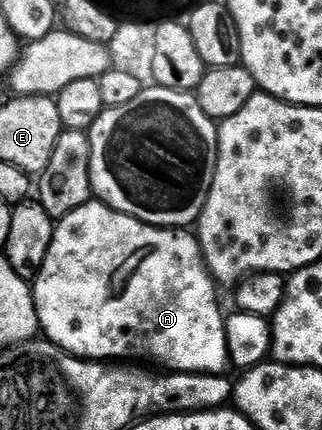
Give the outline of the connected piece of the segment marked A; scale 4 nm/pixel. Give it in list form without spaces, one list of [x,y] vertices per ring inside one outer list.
[[[93,198],[88,203],[78,206],[70,214],[66,214],[61,220],[55,221],[56,229],[54,238],[50,242],[50,254],[46,254],[46,262],[42,262],[40,275],[31,285],[32,297],[36,303],[36,313],[40,319],[40,332],[53,344],[57,344],[62,350],[66,350],[72,356],[78,356],[82,360],[94,360],[97,362],[148,362],[153,360],[161,364],[161,369],[168,372],[214,372],[217,374],[229,367],[228,343],[226,342],[226,312],[220,309],[216,301],[218,284],[213,279],[212,273],[204,261],[204,253],[200,251],[200,241],[191,231],[178,228],[159,228],[153,224],[144,224],[138,218],[130,214],[122,214],[114,210],[103,200]]]

